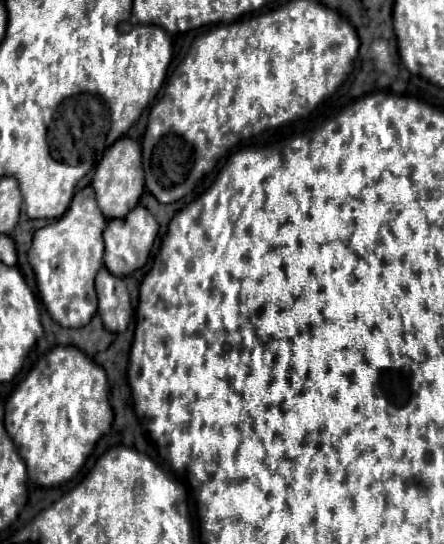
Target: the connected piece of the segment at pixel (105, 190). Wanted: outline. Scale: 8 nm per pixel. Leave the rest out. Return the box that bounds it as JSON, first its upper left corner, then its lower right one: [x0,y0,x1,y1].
[91,138,145,218]

